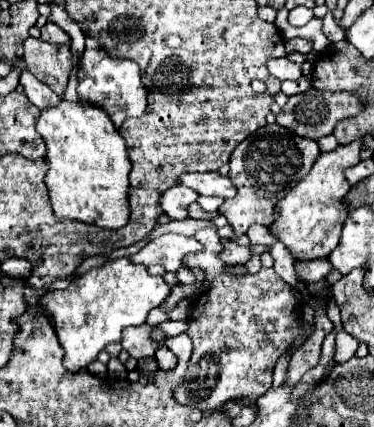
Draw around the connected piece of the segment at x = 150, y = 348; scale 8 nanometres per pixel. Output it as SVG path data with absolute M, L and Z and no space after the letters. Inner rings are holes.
M140 325L140 327L124 329L122 347L136 361L144 361L144 359L152 359L154 357L154 353L158 351L160 343L152 341L152 327L150 325Z

